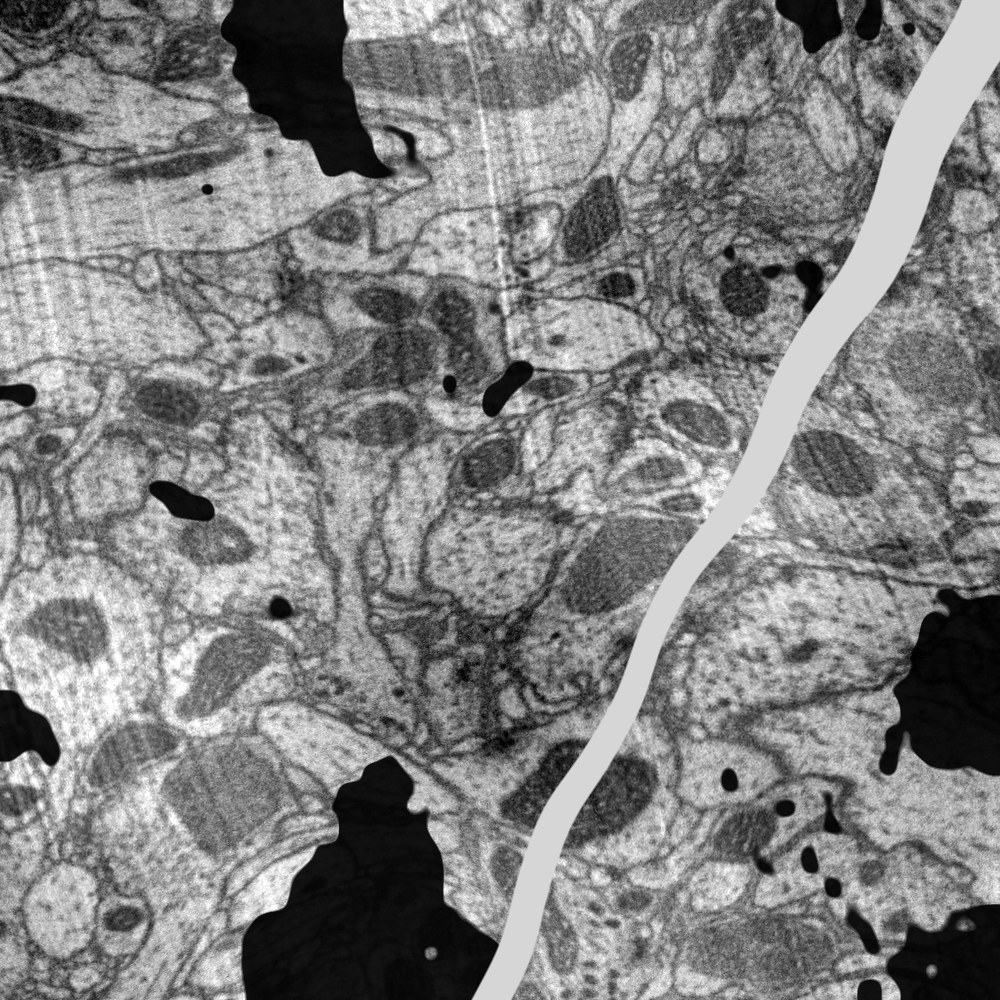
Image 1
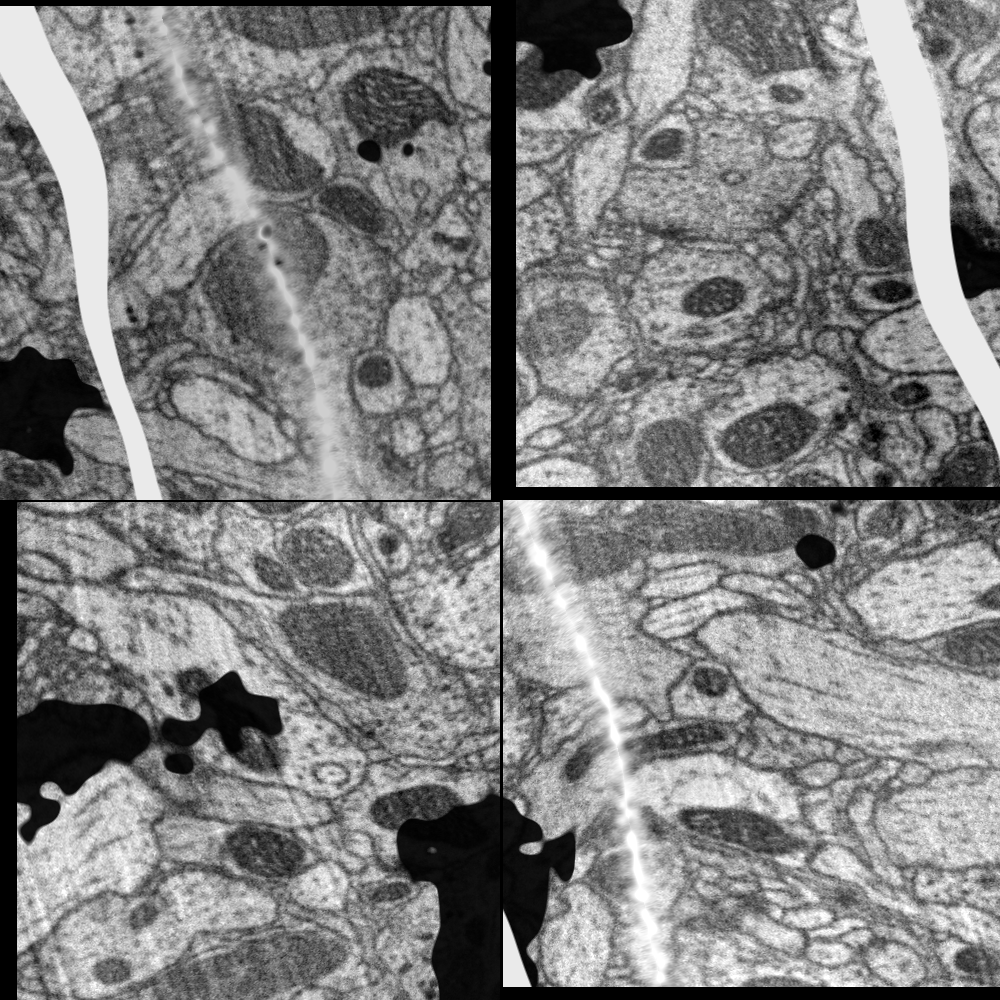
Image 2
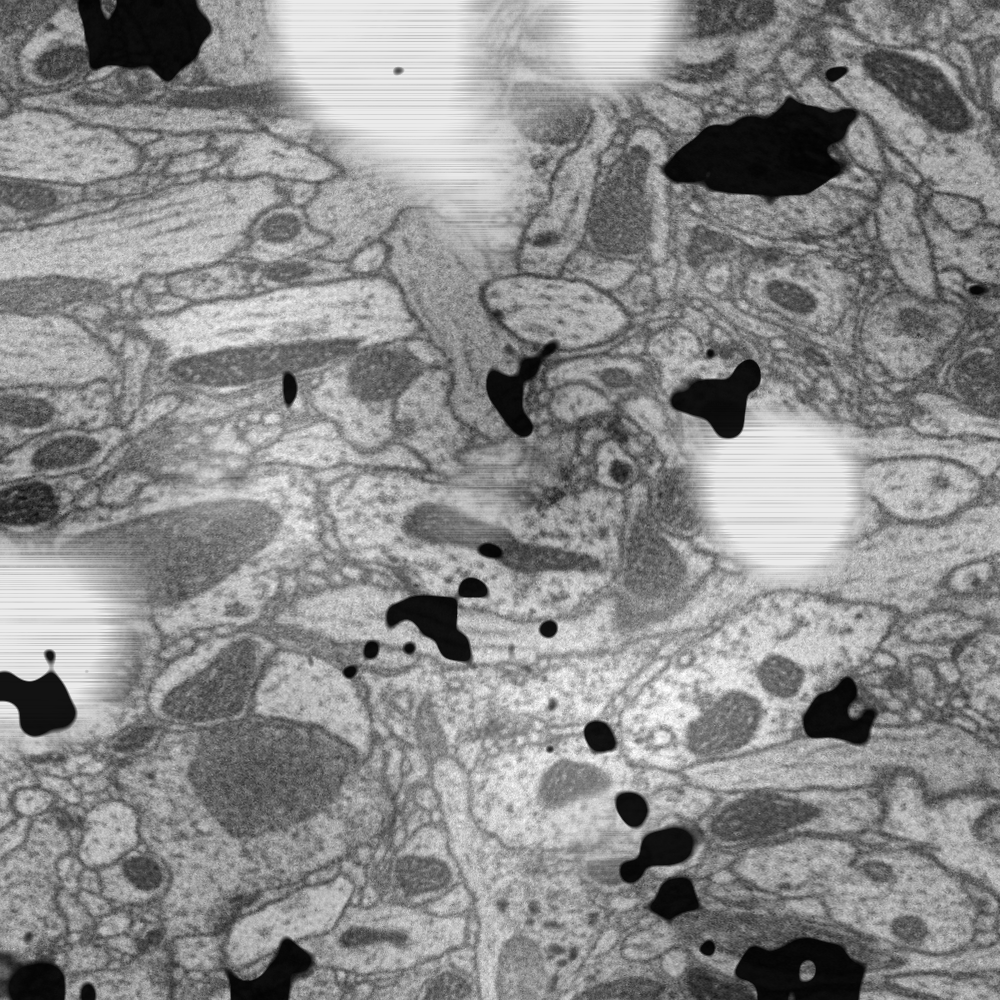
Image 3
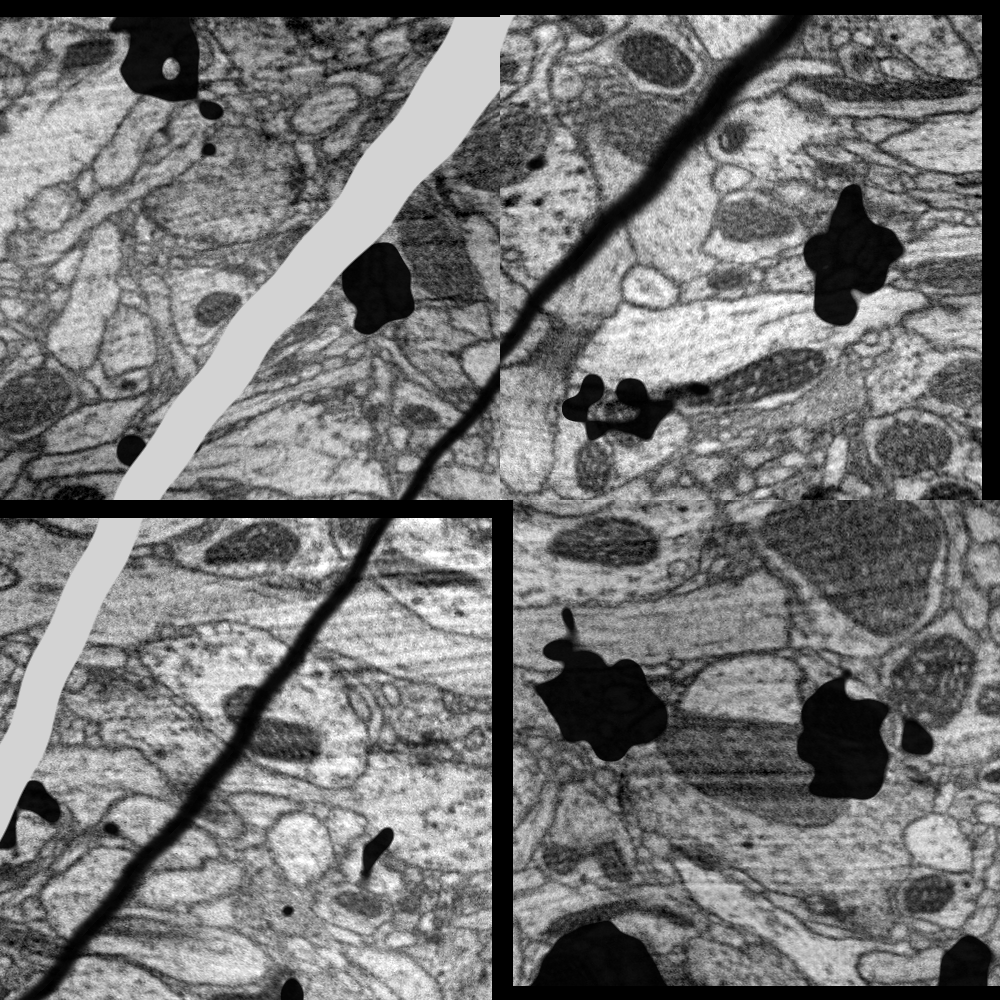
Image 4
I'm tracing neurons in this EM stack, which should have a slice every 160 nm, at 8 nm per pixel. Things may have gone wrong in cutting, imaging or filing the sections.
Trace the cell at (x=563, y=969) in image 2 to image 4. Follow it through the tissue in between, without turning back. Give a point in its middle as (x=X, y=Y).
(x=583, y=468)

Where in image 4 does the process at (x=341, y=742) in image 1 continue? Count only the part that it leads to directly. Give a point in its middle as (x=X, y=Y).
(x=760, y=689)

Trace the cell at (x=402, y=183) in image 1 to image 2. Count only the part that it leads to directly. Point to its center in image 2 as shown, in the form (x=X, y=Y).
(x=679, y=617)

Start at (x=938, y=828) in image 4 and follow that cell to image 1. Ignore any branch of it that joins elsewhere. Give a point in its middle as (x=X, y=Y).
(x=59, y=911)

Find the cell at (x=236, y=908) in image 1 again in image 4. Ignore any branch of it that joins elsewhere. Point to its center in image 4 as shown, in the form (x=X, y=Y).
(x=828, y=963)

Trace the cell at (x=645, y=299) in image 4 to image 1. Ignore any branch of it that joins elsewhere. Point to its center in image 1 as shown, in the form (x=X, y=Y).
(x=474, y=244)

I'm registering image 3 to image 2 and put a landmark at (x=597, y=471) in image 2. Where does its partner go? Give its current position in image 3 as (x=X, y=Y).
(x=889, y=477)

